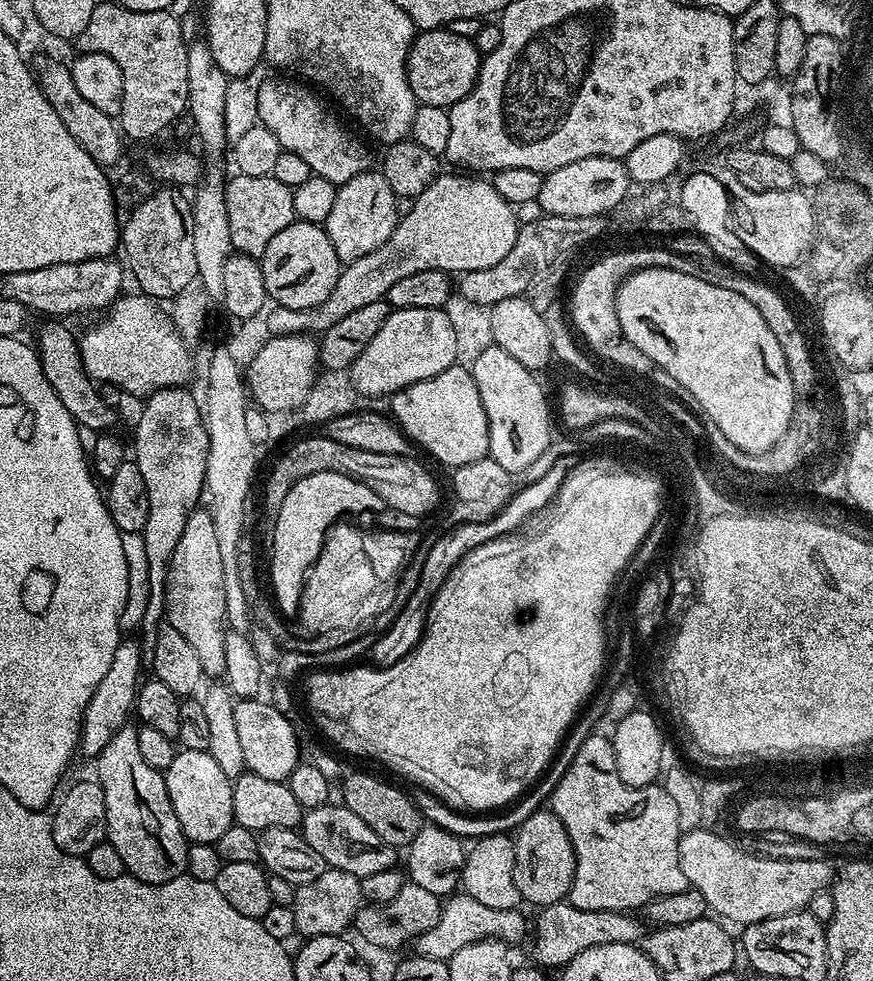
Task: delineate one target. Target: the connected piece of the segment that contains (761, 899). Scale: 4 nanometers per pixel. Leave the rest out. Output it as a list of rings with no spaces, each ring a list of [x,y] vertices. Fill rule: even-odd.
[[[705,830],[684,832],[680,837],[678,862],[682,866],[682,874],[686,874],[689,885],[696,888],[702,898],[706,898],[709,909],[725,921],[733,920],[739,926],[747,926],[807,909],[810,898],[825,891],[833,883],[834,868],[832,872],[832,864],[828,860],[771,860],[768,856],[751,856],[742,849],[720,838],[718,834]]]

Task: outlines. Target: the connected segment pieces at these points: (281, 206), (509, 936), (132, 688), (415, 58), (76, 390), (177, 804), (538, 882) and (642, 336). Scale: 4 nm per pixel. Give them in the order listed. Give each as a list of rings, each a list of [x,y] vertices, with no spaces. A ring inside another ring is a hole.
[[[236,174],[233,177],[233,180],[229,179],[224,185],[230,242],[239,255],[259,258],[266,246],[270,246],[270,240],[296,221],[292,189],[282,186],[282,182],[271,175],[254,178]]]
[[[453,894],[443,901],[438,922],[434,922],[434,926],[430,926],[425,932],[415,937],[414,952],[418,956],[448,961],[451,956],[458,954],[458,950],[462,950],[462,946],[470,946],[470,942],[503,940],[505,944],[515,946],[523,936],[525,939],[529,928],[529,921],[527,924],[523,914],[516,908],[493,910],[491,906],[482,906],[482,902],[478,902],[475,898]]]
[[[121,639],[118,650],[114,650],[110,667],[106,670],[102,682],[98,682],[84,711],[84,721],[80,727],[79,751],[85,752],[89,758],[99,756],[106,742],[110,742],[110,738],[114,738],[118,730],[125,728],[136,707],[136,690],[142,683],[142,675],[140,676],[140,648],[132,640],[134,639]]]
[[[447,26],[421,31],[408,52],[410,90],[414,90],[420,104],[449,109],[453,104],[462,102],[480,79],[481,59],[475,39],[460,37]]]
[[[52,318],[44,322],[40,328],[38,355],[44,382],[52,387],[54,394],[58,394],[62,406],[66,406],[66,410],[70,410],[70,414],[76,419],[77,425],[81,429],[89,428],[90,431],[96,432],[95,434],[115,429],[112,427],[116,424],[117,409],[108,408],[106,402],[102,402],[97,381],[93,380],[84,368],[83,356],[80,353],[81,341],[77,334],[75,336],[64,324],[67,323]]]
[[[177,751],[174,762],[164,771],[166,790],[170,794],[170,806],[174,806],[174,814],[184,831],[184,837],[193,844],[215,844],[222,834],[234,823],[232,818],[232,785],[226,774],[222,774],[218,762],[206,752]]]
[[[541,810],[530,814],[530,818],[515,829],[514,839],[514,886],[518,886],[521,901],[529,900],[535,906],[561,903],[574,882],[576,869],[576,855],[566,834],[566,826],[562,826],[551,810]]]
[[[640,266],[637,269],[620,280],[616,294],[616,313],[624,337],[634,342],[637,353],[649,365],[666,370],[678,386],[690,390],[692,404],[708,415],[707,423],[718,426],[718,430],[722,430],[722,434],[726,434],[728,441],[740,451],[756,453],[774,447],[792,423],[798,401],[798,384],[786,356],[782,354],[782,346],[778,346],[770,321],[762,318],[758,306],[746,302],[742,294],[702,282],[675,266]]]

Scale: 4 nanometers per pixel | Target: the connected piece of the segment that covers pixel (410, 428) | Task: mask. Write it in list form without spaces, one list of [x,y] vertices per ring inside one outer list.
[[[459,362],[432,378],[397,392],[391,397],[390,404],[391,415],[400,425],[401,432],[413,445],[420,447],[421,444],[434,459],[449,464],[449,469],[478,462],[489,455],[488,423],[482,397],[478,395],[478,386],[471,371]]]

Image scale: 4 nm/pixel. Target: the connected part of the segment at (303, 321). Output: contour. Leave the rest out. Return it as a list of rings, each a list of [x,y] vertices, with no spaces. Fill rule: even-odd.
[[[442,174],[433,184],[426,186],[426,190],[422,190],[422,194],[411,201],[412,209],[397,219],[394,234],[390,234],[385,244],[378,246],[378,250],[343,265],[340,269],[340,283],[336,285],[330,298],[326,298],[326,302],[306,310],[273,307],[273,312],[269,311],[263,317],[264,324],[268,327],[267,335],[274,337],[323,334],[330,330],[330,326],[334,326],[334,322],[342,322],[346,314],[354,314],[354,310],[362,310],[362,306],[370,306],[370,302],[385,299],[390,286],[396,285],[401,278],[410,278],[410,274],[422,274],[422,270],[439,270],[449,274],[486,270],[486,266],[495,266],[499,260],[506,258],[506,254],[510,254],[510,249],[514,247],[516,236],[520,233],[520,224],[518,219],[516,220],[517,209],[502,199],[496,187],[487,179],[477,178],[472,174],[456,175],[460,176]]]

